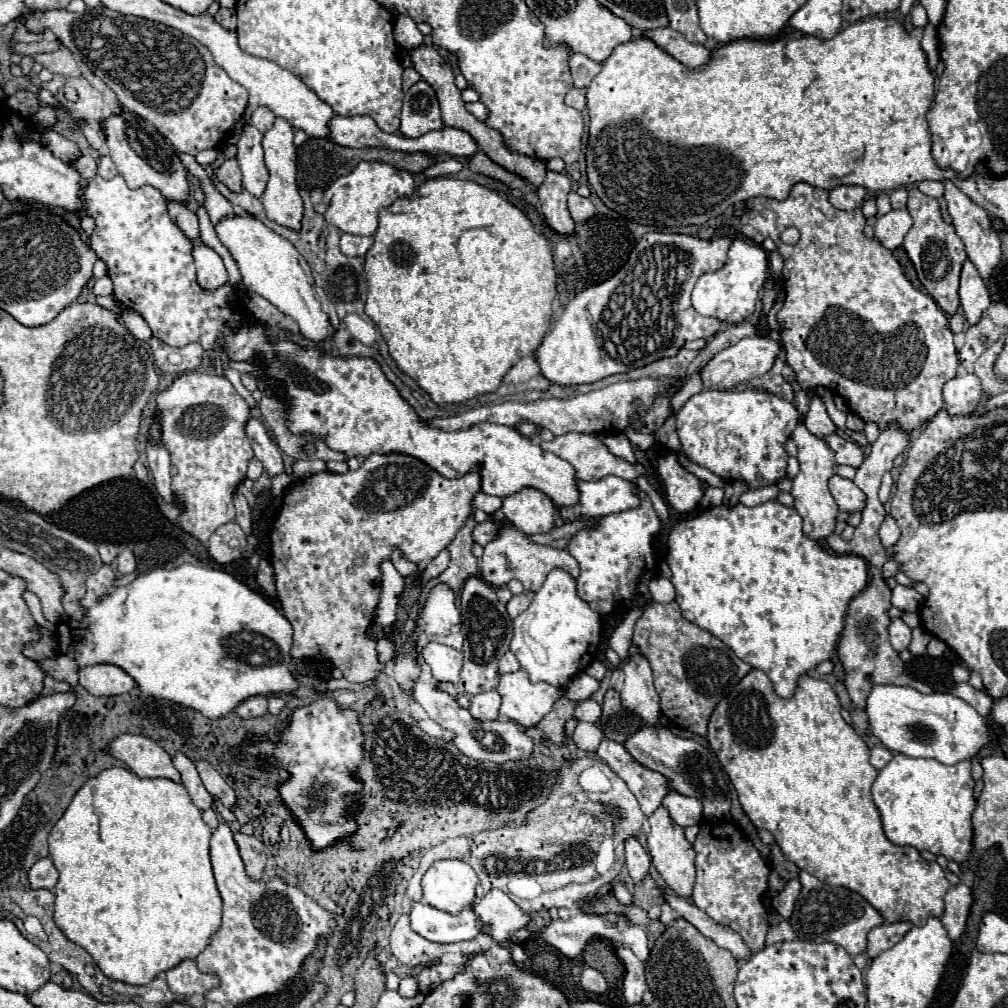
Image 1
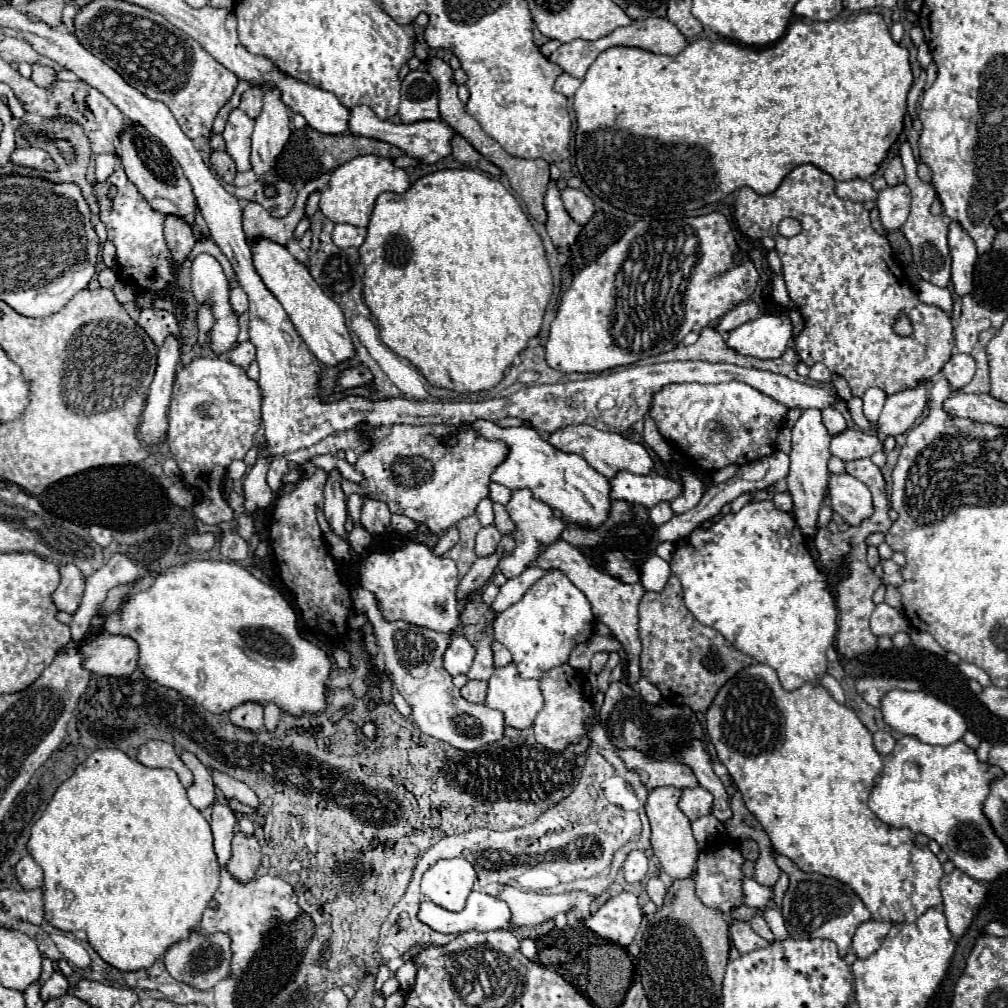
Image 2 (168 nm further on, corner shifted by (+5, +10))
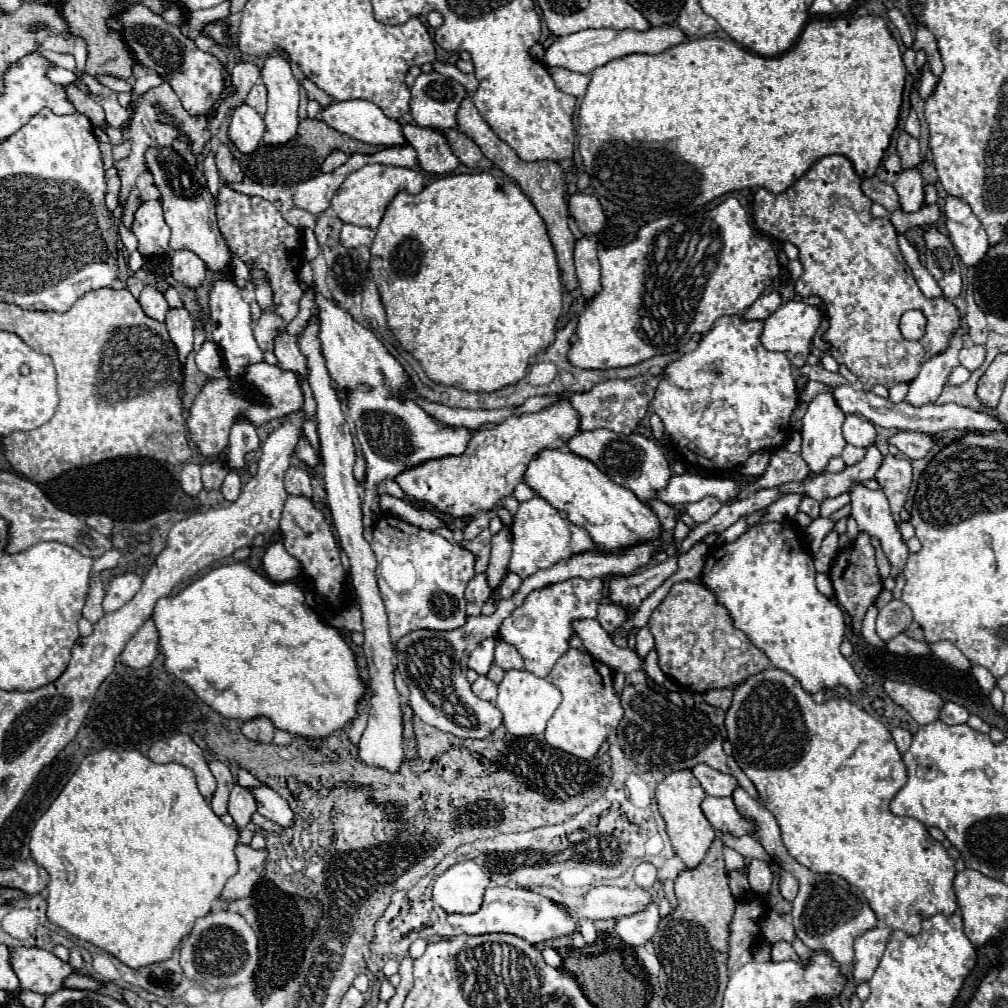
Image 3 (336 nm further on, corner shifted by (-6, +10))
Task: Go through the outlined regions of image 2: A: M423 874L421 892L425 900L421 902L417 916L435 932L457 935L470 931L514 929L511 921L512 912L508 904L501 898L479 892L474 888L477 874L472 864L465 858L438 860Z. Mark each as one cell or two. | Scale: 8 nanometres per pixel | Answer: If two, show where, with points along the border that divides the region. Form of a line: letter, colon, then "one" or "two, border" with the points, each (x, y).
A: two, border (474, 888), (466, 898), (464, 907), (458, 911), (450, 911), (427, 898), (425, 899)

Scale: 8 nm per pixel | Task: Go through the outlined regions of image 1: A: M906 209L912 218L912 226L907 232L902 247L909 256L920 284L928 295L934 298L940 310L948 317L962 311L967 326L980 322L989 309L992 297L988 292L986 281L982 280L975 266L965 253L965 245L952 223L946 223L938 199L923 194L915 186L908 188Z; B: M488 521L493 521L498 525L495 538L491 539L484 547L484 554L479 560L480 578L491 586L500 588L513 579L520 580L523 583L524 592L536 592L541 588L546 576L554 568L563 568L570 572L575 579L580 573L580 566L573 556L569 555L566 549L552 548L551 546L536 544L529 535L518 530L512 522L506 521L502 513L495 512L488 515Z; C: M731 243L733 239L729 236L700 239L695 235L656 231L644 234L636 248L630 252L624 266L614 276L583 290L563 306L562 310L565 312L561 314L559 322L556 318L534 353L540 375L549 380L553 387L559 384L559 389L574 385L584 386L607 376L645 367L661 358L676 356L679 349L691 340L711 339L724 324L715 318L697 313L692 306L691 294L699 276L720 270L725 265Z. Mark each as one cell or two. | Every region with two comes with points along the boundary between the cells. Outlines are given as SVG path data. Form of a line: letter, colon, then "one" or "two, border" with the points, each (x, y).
A: two, border (967, 258), (961, 264), (959, 274), (958, 298), (961, 309)
B: one
C: one

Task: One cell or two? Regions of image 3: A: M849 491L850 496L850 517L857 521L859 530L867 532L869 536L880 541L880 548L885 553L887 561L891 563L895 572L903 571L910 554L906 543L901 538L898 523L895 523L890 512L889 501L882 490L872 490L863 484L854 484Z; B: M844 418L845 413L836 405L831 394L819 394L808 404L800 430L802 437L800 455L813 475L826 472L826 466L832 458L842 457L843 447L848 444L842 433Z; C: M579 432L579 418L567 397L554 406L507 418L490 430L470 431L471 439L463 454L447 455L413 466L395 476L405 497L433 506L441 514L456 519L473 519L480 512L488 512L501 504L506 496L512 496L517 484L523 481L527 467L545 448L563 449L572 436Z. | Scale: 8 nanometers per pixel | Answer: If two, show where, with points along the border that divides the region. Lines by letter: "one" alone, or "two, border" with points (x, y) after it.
A: one
B: one
C: one

